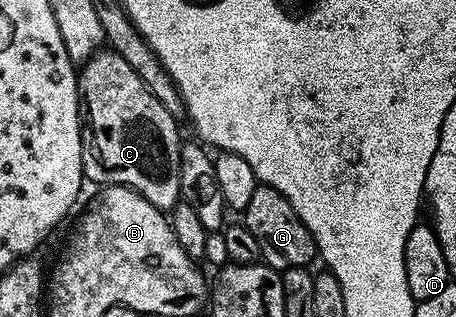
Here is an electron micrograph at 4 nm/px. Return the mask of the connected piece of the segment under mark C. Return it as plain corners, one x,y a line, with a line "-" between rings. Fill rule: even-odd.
103,49
96,52
88,62
81,64
78,71
78,94
81,102
84,104
84,123
88,130
84,135
84,150
82,153
82,173
87,180
90,179
97,185
109,185
111,187
130,187
134,191
140,192
147,201
152,205
156,205
163,213
169,212
180,203
181,189
181,149
184,146
184,140
178,136
179,120
172,117
172,113
168,113
168,109
164,109
164,105
160,105
160,101
156,101
156,97
152,97
152,93
148,89
148,85
144,85
144,81
140,81
140,77
136,77
136,69
132,69
132,65
128,65
128,61
124,61
124,57
117,55
115,51

